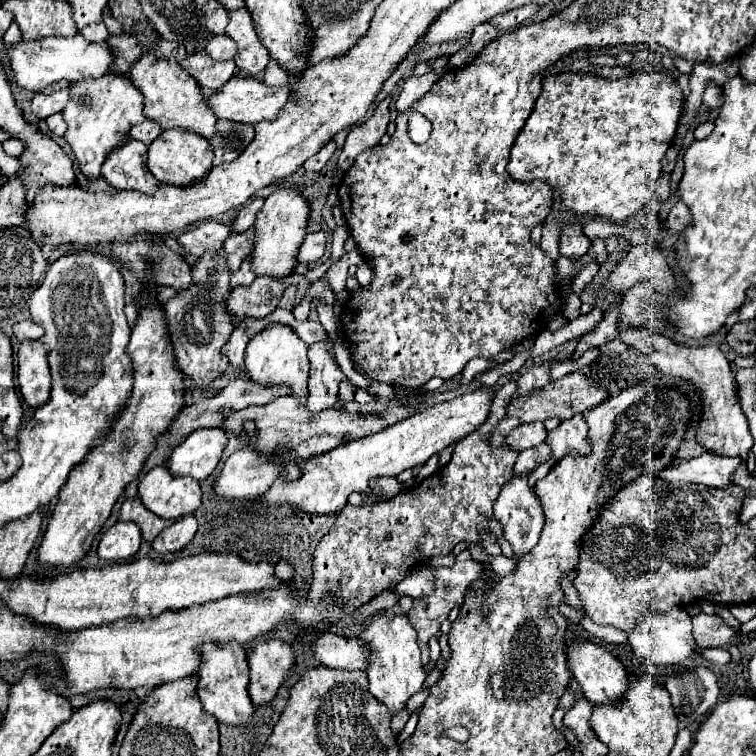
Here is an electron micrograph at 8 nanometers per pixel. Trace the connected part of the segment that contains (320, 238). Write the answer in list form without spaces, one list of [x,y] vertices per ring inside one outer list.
[[[322,230],[314,232],[314,234],[308,234],[306,240],[302,242],[300,252],[298,252],[298,262],[300,264],[318,262],[324,254],[324,248],[326,248],[326,234]]]

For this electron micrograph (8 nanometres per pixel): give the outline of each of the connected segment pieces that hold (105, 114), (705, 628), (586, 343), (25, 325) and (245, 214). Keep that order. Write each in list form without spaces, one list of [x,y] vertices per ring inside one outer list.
[[[106,74],[98,80],[94,78],[82,80],[78,84],[72,84],[70,92],[72,100],[62,112],[68,124],[64,140],[70,144],[74,160],[80,166],[82,174],[88,180],[94,180],[100,176],[100,168],[108,158],[108,154],[128,140],[128,132],[134,124],[144,120],[142,114],[144,96],[138,92],[138,88],[132,84],[130,78],[120,74]]]
[[[704,612],[692,616],[694,640],[700,648],[728,648],[734,644],[734,630],[722,622],[718,616],[708,616]]]
[[[612,306],[604,320],[588,334],[584,334],[578,344],[576,344],[576,349],[574,350],[573,355],[570,357],[571,360],[578,359],[584,352],[588,352],[590,348],[600,348],[604,346],[606,342],[614,340],[618,336],[618,306]]]
[[[24,320],[24,322],[20,322],[20,324],[14,326],[14,336],[20,342],[24,342],[24,340],[38,340],[38,338],[44,336],[44,328],[38,326],[38,324],[34,324],[32,320]]]
[[[254,198],[248,206],[244,206],[244,208],[240,210],[240,214],[238,214],[232,230],[234,230],[234,232],[246,232],[248,228],[252,228],[252,226],[254,226],[254,220],[256,220],[256,214],[258,214],[258,210],[262,208],[262,204],[264,204],[262,198]]]

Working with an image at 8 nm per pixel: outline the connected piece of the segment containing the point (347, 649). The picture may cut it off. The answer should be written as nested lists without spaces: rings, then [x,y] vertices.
[[[322,634],[314,644],[316,658],[330,668],[344,670],[366,670],[366,650],[358,640],[350,640],[338,634]]]

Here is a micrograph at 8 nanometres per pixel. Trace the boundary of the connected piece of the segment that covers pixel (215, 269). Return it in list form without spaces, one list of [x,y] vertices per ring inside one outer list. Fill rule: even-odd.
[[[222,250],[204,254],[192,266],[194,286],[178,292],[172,300],[164,304],[164,312],[170,326],[170,340],[176,350],[178,368],[184,376],[192,378],[192,388],[202,390],[212,380],[224,374],[228,360],[222,358],[222,346],[228,342],[234,326],[230,322],[230,314],[226,312],[226,300],[230,294],[230,272],[226,268],[226,258]]]

